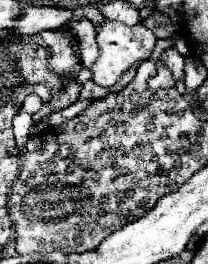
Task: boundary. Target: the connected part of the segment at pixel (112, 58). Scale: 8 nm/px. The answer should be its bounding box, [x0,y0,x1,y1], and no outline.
[89,22,157,88]

